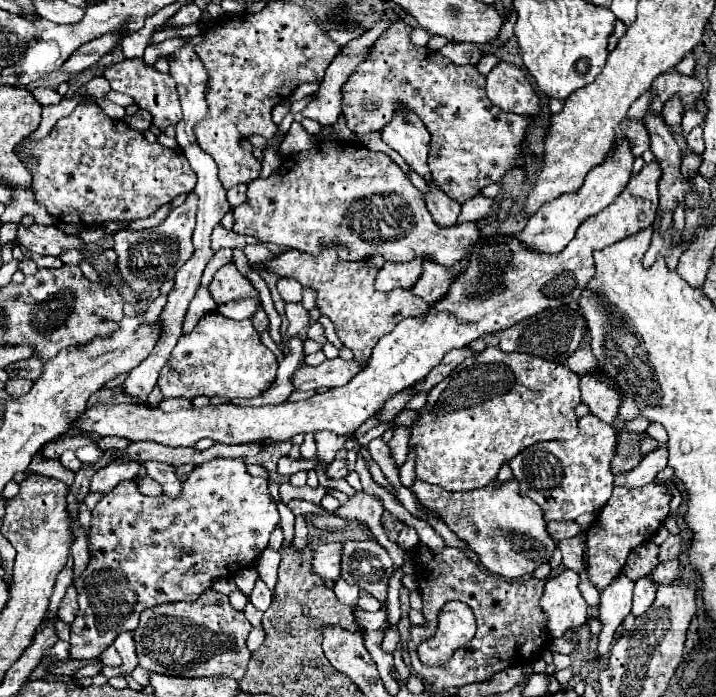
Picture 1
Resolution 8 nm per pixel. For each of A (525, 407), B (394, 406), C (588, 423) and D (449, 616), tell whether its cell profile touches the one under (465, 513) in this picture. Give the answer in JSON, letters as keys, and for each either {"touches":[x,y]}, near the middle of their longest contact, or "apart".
{"A":{"touches":[452,490]},"B":"apart","C":{"touches":[531,499]},"D":"apart"}

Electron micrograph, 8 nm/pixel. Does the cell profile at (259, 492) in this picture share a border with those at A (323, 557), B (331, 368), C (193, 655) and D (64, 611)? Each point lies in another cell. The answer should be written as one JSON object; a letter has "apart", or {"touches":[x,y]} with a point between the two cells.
{"A":"apart","B":"apart","C":{"touches":[164,603]},"D":{"touches":[77,603]}}

